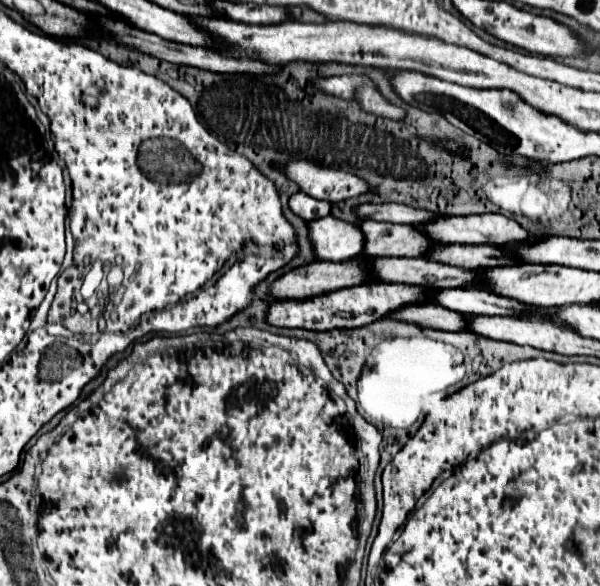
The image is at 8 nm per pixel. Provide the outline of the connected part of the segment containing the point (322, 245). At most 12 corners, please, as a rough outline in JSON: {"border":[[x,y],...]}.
{"border":[[334,216],[312,220],[310,240],[320,260],[364,252],[358,224]]}

